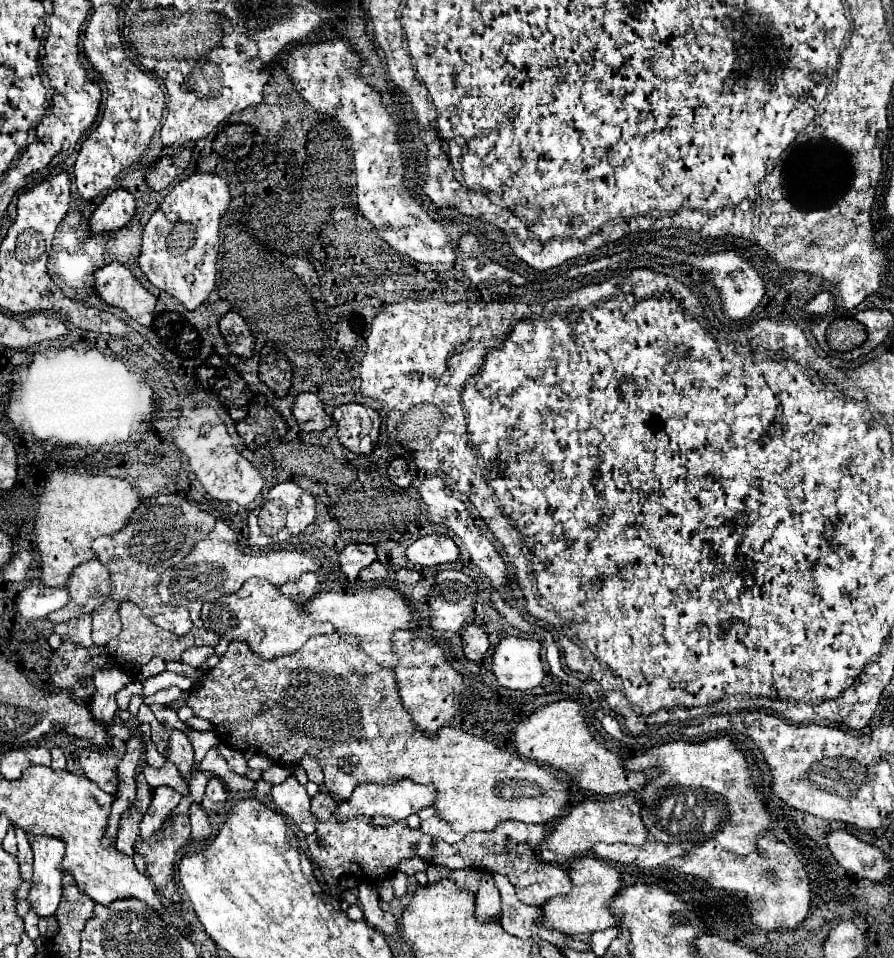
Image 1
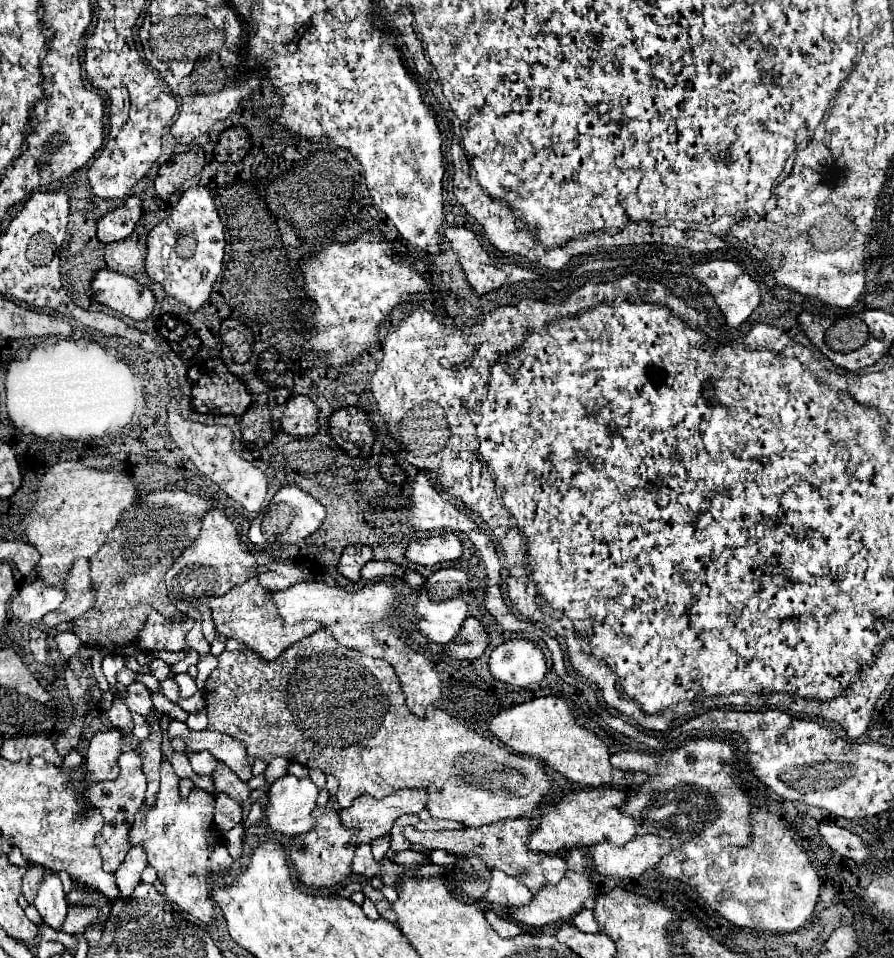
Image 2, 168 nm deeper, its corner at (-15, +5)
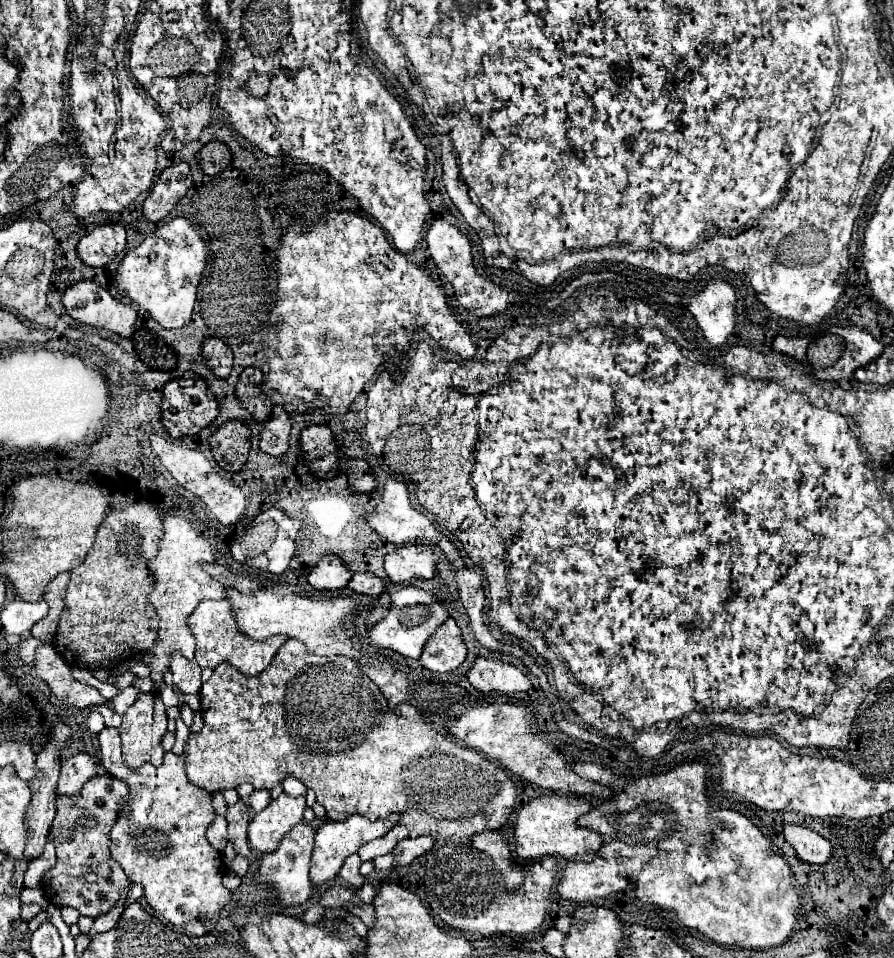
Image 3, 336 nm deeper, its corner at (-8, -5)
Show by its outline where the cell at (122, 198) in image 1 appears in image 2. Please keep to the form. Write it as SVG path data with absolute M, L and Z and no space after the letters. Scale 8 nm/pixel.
M129 196L121 208L107 212L97 222L99 242L111 244L111 242L127 238L133 232L139 218L141 218L141 200L137 196Z

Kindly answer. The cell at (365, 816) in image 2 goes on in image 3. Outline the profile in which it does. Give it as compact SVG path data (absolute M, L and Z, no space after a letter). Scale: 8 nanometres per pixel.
M392 814L392 816L386 816L386 818L380 818L380 820L374 820L370 822L368 818L364 816L348 816L346 820L342 822L324 822L320 828L318 828L318 834L316 834L316 842L314 842L314 856L318 858L312 858L312 868L310 868L310 878L312 878L312 884L314 886L320 886L328 880L332 880L338 870L342 868L344 860L358 852L358 848L364 844L364 842L370 842L374 838L382 838L394 824L398 824L400 820L400 814Z

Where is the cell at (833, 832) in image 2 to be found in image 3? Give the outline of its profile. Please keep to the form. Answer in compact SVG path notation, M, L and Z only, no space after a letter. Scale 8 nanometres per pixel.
M788 824L784 826L784 836L786 836L786 842L796 850L796 854L804 862L824 864L824 862L830 862L834 856L834 844L828 838L804 826Z

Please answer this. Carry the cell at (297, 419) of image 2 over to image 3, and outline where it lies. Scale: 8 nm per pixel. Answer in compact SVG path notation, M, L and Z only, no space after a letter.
M276 406L270 420L264 424L260 434L260 448L266 454L282 456L290 448L290 416L282 406Z

